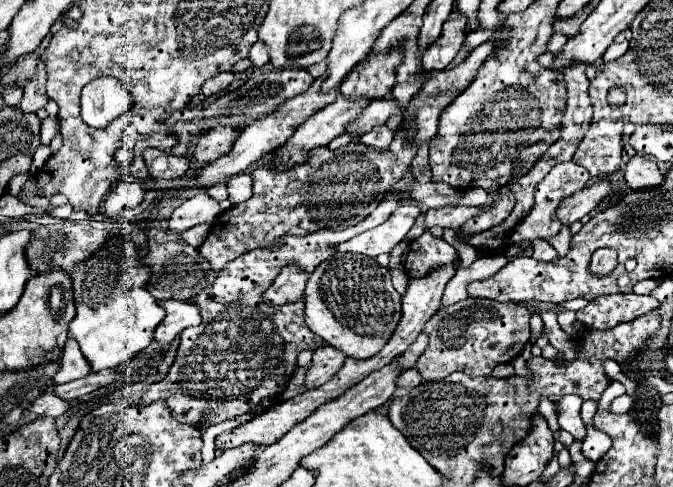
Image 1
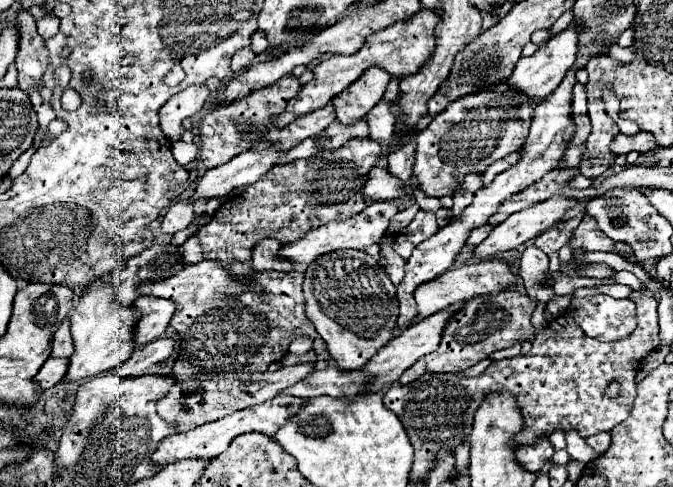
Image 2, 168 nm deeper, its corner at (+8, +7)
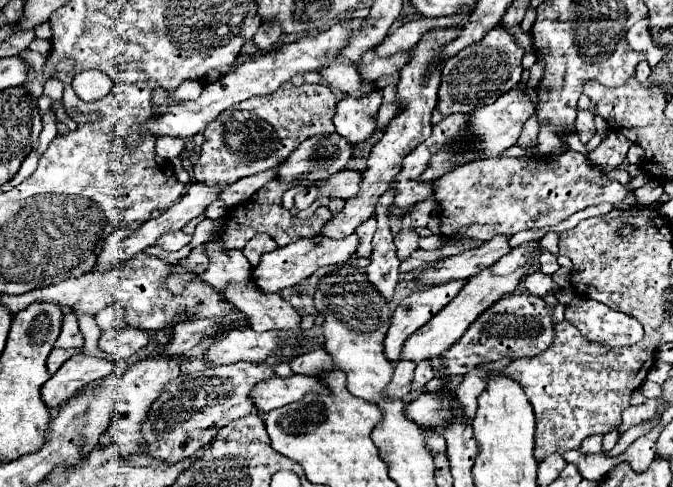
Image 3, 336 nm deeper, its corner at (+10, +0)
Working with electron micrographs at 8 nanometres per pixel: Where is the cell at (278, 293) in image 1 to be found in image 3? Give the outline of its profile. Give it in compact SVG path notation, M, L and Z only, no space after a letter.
M255 234L255 236L245 244L243 254L245 254L245 258L251 262L251 266L257 266L259 258L261 258L263 254L267 254L269 250L275 250L275 248L277 248L277 244L275 244L275 240L273 240L269 234Z

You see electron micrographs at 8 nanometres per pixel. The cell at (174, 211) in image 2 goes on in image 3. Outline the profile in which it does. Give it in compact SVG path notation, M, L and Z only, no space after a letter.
M181 230L179 232L173 232L173 234L165 234L165 238L159 238L157 240L157 246L167 250L167 252L177 252L181 250L183 246L187 246L191 242L191 236L183 234Z

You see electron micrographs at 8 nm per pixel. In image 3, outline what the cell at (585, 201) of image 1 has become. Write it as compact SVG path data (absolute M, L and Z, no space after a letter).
M497 236L475 250L467 250L463 254L443 258L443 260L427 266L417 276L417 280L423 286L437 286L437 284L445 284L451 280L467 280L467 278L479 274L483 268L493 266L509 250L511 250L509 240L505 236Z

